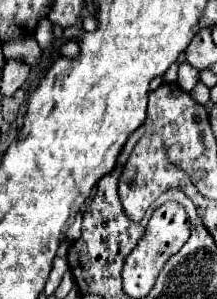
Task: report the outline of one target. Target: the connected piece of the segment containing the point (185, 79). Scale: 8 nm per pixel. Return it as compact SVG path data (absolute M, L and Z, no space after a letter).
M181 64L179 66L179 78L177 78L177 84L185 90L185 92L191 92L193 86L199 82L199 70L191 68L189 64Z

